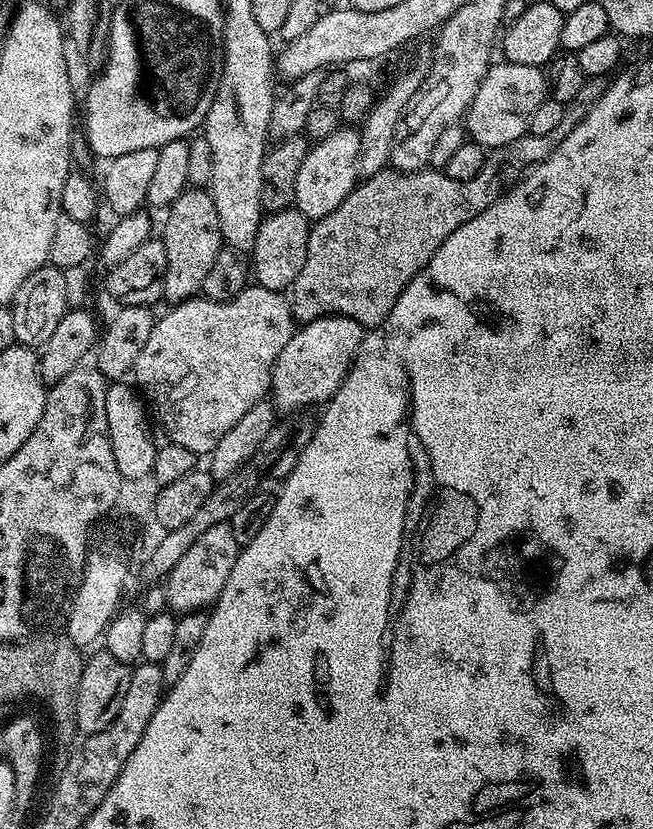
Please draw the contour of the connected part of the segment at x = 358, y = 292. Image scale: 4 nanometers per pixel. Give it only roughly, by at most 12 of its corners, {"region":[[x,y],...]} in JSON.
{"region":[[604,93],[455,180],[389,166],[309,227],[293,321],[376,328],[438,246],[494,206]]}

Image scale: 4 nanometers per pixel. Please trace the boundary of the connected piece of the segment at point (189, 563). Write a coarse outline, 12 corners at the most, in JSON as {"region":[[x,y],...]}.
{"region":[[210,526],[163,581],[176,614],[211,609],[241,547]]}

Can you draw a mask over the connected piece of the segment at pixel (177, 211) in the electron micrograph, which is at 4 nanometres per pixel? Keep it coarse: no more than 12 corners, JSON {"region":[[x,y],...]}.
{"region":[[211,191],[166,210],[163,299],[200,296],[224,244]]}

